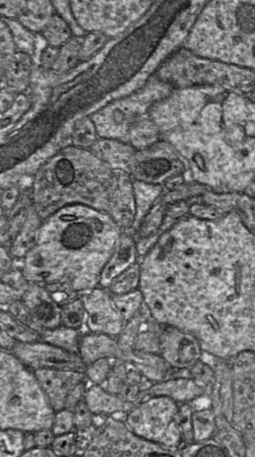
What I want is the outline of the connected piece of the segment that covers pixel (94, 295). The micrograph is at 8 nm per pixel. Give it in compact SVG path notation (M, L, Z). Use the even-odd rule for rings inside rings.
M101 287L80 293L86 311L86 327L93 334L106 334L118 338L125 321L112 302L112 294Z

